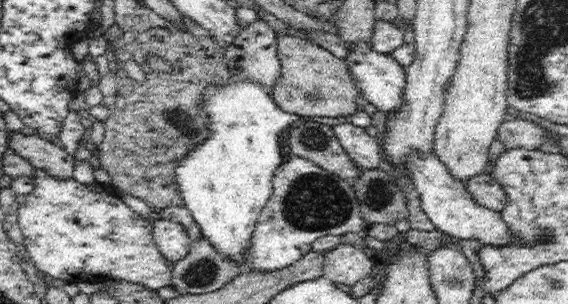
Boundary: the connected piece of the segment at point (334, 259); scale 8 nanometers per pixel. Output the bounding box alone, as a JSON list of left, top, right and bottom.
[322,241,373,287]

